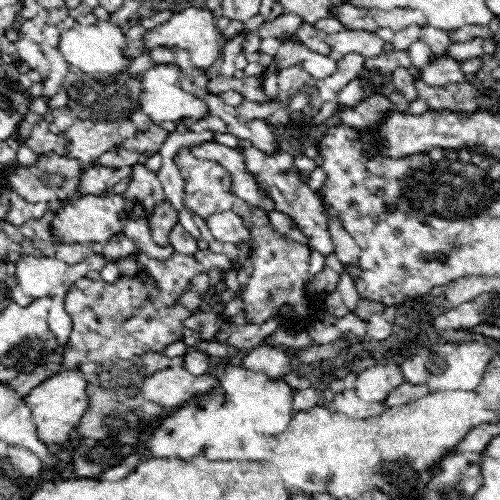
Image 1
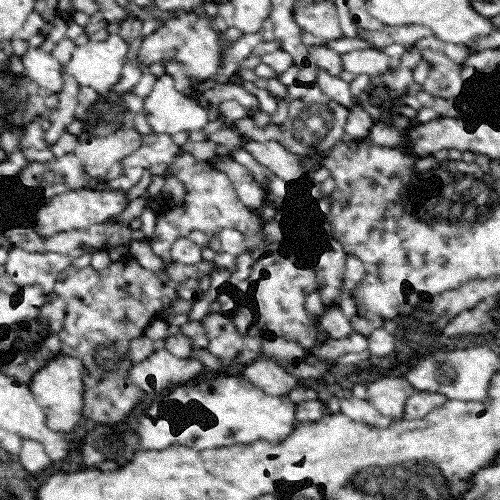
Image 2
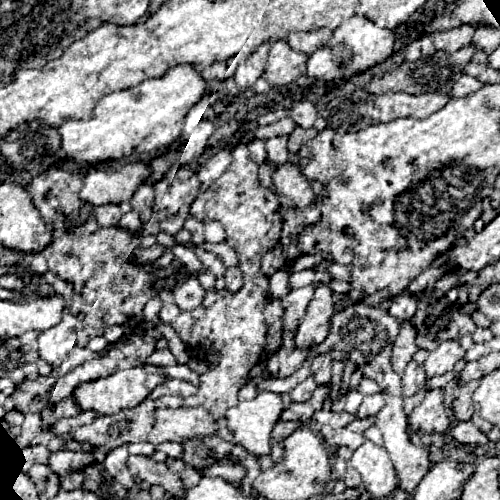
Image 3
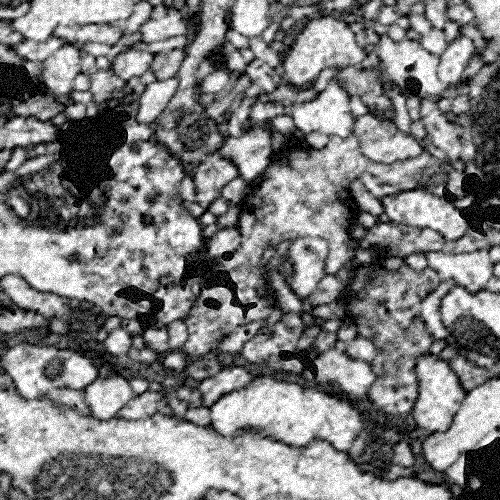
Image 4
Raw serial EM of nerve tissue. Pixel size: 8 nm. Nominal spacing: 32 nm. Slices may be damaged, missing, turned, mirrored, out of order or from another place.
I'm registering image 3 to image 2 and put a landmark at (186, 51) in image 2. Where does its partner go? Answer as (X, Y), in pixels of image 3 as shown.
(297, 464)

